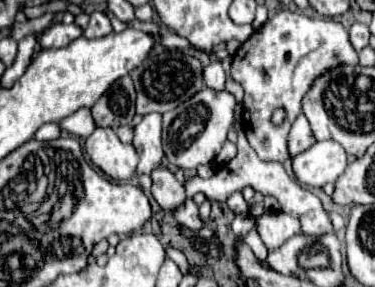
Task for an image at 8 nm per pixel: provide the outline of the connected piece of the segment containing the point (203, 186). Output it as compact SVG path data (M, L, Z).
M242 132L238 134L238 154L236 154L236 158L230 160L230 164L218 168L212 178L204 180L200 176L194 176L184 184L188 196L194 196L194 194L202 192L208 200L218 200L218 202L224 202L226 198L230 198L230 194L238 192L238 190L242 190L246 186L252 186L256 192L262 192L264 196L274 196L280 202L280 208L284 212L300 218L304 234L308 234L308 236L324 236L324 234L334 232L332 220L326 214L326 210L322 208L320 198L316 194L312 194L310 190L302 188L296 180L292 180L286 174L286 170L284 170L284 166L280 162L264 162L264 160L260 160Z

